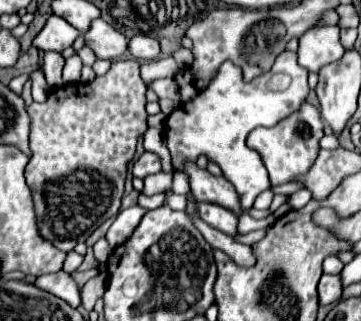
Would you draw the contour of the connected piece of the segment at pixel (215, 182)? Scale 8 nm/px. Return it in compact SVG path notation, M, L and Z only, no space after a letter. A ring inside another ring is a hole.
M191 161L183 163L183 173L187 175L191 193L199 203L217 203L231 209L235 215L241 215L239 197L225 177L209 175L207 169L201 169L197 163Z

